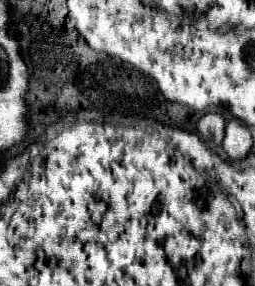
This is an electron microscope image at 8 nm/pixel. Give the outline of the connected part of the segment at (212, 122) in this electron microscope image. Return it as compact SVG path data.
M211 112L211 114L205 114L199 122L197 122L197 130L203 138L203 142L211 148L219 148L221 146L221 140L223 140L223 134L225 134L225 120L223 116Z

